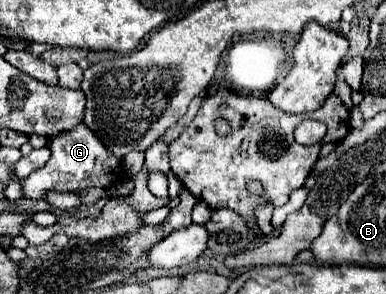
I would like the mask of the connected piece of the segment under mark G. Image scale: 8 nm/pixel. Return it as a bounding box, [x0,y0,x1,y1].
[19,124,123,200]

